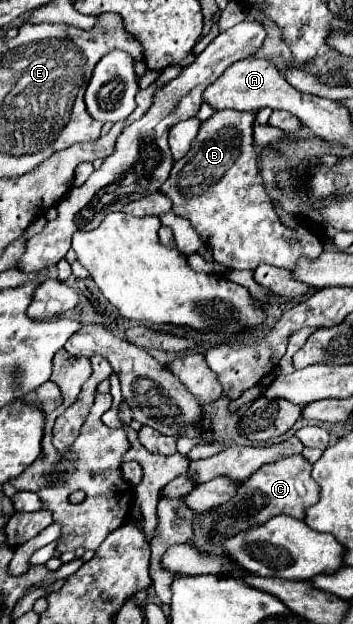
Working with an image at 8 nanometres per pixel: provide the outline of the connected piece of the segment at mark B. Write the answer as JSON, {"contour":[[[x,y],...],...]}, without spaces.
{"contour":[[[220,110],[214,112],[210,120],[206,120],[192,144],[190,152],[174,162],[170,178],[160,186],[160,192],[168,196],[174,204],[174,214],[188,218],[192,228],[198,232],[200,240],[212,248],[212,256],[216,262],[224,264],[232,270],[256,270],[262,262],[278,268],[292,270],[300,256],[316,258],[322,252],[322,242],[318,234],[306,226],[288,228],[280,222],[268,194],[264,190],[264,180],[260,178],[260,170],[256,166],[256,150],[252,138],[252,122],[256,112],[238,112],[238,110]]]}

